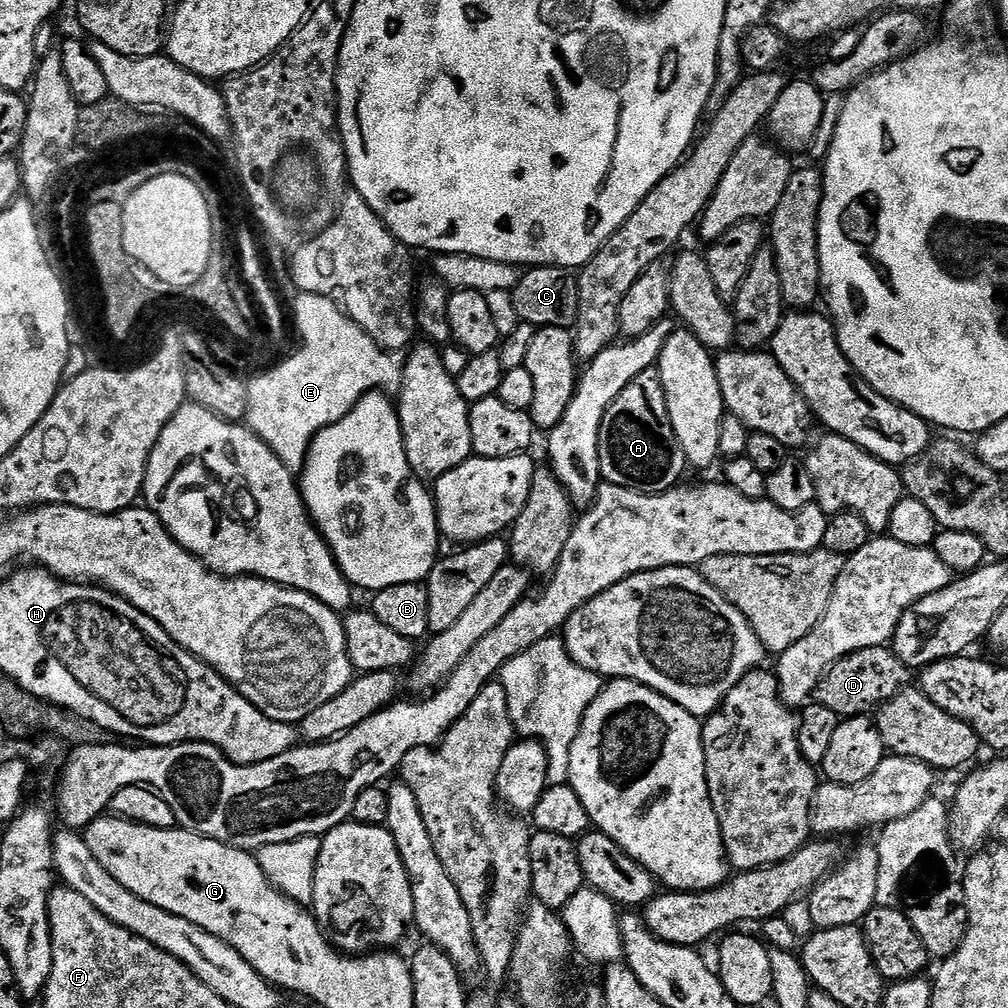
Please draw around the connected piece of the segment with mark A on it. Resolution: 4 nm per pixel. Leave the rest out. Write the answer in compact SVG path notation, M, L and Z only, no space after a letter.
M647 368L606 410L600 427L600 475L607 483L635 492L667 492L681 483L686 461L672 429L666 394L656 368Z

